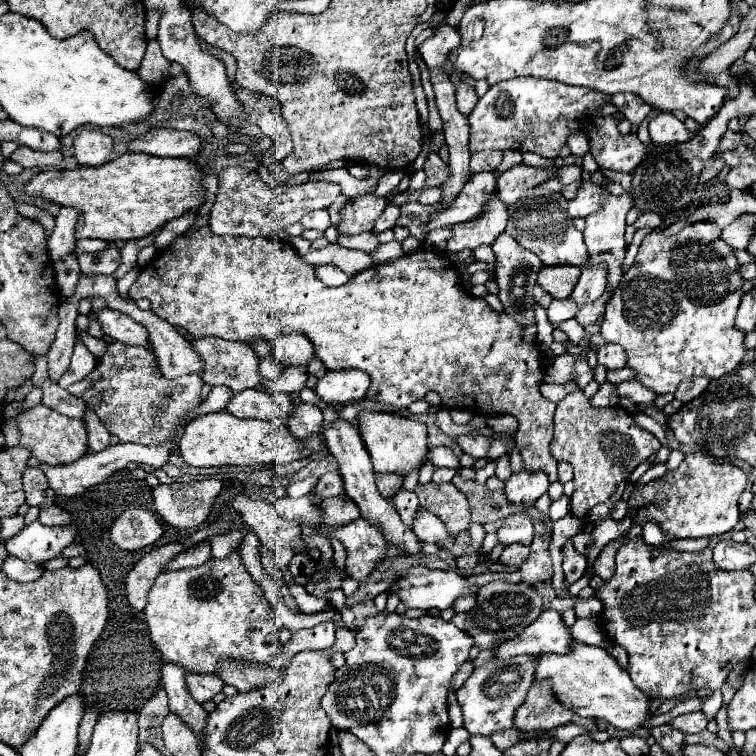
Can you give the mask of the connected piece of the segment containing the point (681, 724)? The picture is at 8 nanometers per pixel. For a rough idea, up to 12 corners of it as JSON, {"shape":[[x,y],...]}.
{"shape":[[703,712],[681,714],[669,722],[683,734],[707,728]]}

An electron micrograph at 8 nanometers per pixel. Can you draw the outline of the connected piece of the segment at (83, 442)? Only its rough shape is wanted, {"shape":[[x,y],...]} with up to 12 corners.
{"shape":[[43,404],[19,416],[21,446],[45,464],[87,452],[83,420]]}

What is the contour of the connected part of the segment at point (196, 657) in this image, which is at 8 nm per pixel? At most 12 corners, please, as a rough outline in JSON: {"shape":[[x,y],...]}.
{"shape":[[239,552],[157,576],[165,662],[215,674],[281,648]]}

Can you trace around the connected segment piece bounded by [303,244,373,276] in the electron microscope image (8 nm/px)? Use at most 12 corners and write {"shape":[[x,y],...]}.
{"shape":[[329,244],[303,256],[311,266],[333,264],[355,276],[373,264],[367,252]]}

